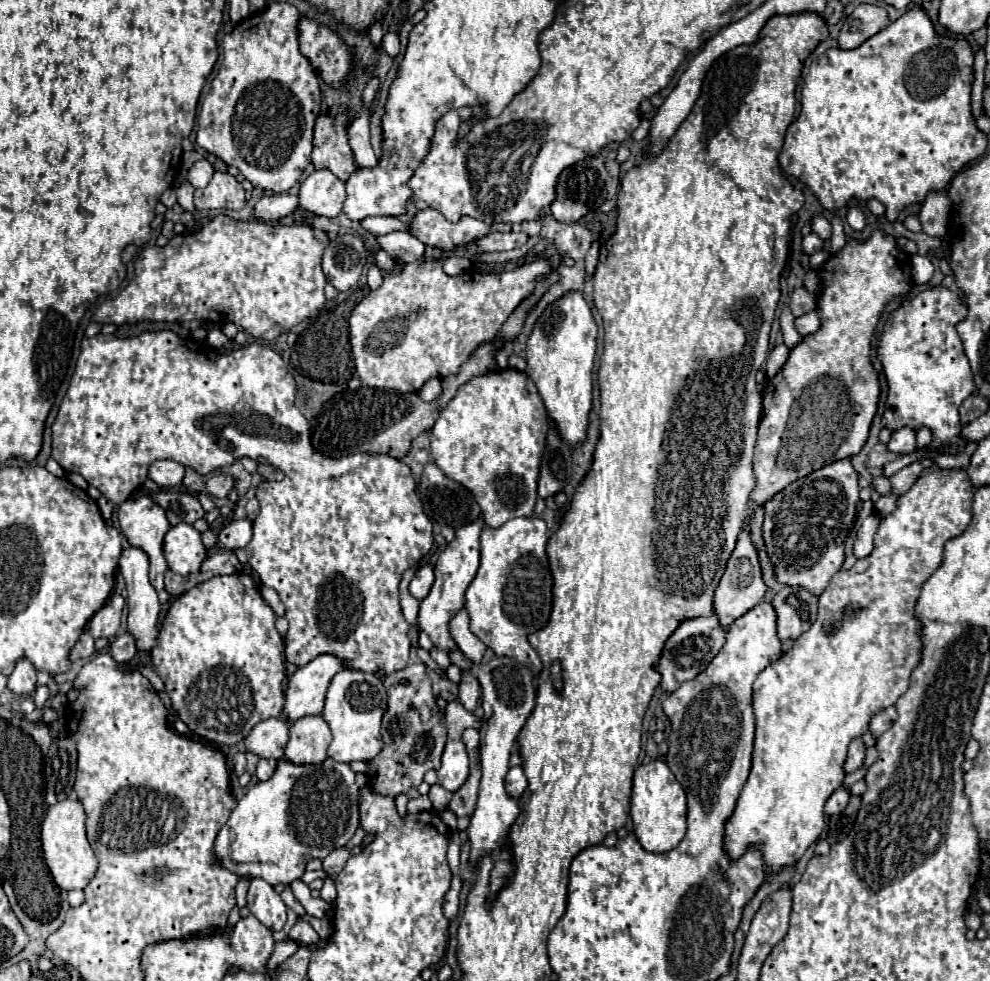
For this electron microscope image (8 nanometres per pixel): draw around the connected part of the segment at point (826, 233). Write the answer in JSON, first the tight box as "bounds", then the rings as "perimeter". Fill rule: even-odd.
{"bounds":[811,214,831,240],"perimeter":[[[815,214],[815,216],[811,218],[811,228],[813,228],[813,232],[819,234],[823,240],[827,240],[827,238],[831,236],[831,226],[829,226],[829,222],[827,222],[827,218],[825,218],[823,214]]]}

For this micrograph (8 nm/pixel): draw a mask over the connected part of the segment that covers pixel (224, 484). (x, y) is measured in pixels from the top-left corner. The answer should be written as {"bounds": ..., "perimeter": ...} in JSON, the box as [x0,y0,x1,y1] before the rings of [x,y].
{"bounds":[207,474,235,498],"perimeter":[[[217,474],[207,480],[207,492],[217,498],[227,498],[227,494],[235,488],[235,478],[229,474]]]}

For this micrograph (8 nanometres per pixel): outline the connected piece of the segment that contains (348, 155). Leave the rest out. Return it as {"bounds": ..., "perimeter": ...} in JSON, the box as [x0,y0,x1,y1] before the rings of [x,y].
{"bounds":[313,106,359,180],"perimeter":[[[333,106],[327,114],[319,114],[313,138],[313,166],[327,168],[339,180],[347,180],[359,166],[347,138],[347,112],[343,106]]]}

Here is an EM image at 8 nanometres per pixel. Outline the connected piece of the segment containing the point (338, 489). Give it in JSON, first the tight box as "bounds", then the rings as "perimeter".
{"bounds":[51,330,433,676],"perimeter":[[[161,330],[161,332],[143,332],[141,336],[135,338],[117,338],[113,334],[97,334],[91,338],[85,338],[81,344],[81,354],[77,360],[77,368],[75,374],[71,378],[69,390],[61,402],[59,414],[51,426],[53,430],[53,458],[65,468],[65,472],[79,472],[89,486],[95,486],[107,500],[111,500],[115,506],[119,506],[121,502],[125,502],[131,492],[141,486],[149,474],[149,466],[155,460],[167,458],[167,460],[175,460],[183,466],[191,466],[195,472],[199,474],[209,474],[215,468],[225,468],[229,466],[229,458],[243,458],[247,456],[247,444],[249,444],[249,458],[253,460],[273,460],[273,466],[279,468],[285,478],[281,482],[261,482],[257,486],[257,500],[259,500],[259,514],[253,520],[253,538],[251,542],[245,546],[245,554],[247,554],[247,562],[249,566],[259,574],[261,582],[269,588],[273,588],[281,602],[287,608],[287,622],[289,622],[289,630],[285,636],[285,658],[287,662],[295,664],[295,666],[305,666],[309,664],[315,656],[321,654],[331,654],[341,658],[347,666],[361,670],[361,672],[369,672],[375,676],[391,676],[397,670],[403,670],[407,666],[409,660],[409,648],[411,642],[407,638],[407,630],[409,624],[401,612],[401,604],[399,604],[399,580],[401,574],[415,566],[421,556],[425,556],[431,550],[433,544],[433,526],[423,510],[423,504],[415,492],[415,480],[413,480],[413,472],[407,464],[403,464],[399,458],[391,458],[387,454],[367,454],[367,452],[357,452],[351,456],[343,456],[343,458],[329,458],[323,456],[321,452],[313,450],[311,444],[311,426],[305,420],[305,416],[299,412],[299,408],[293,404],[295,402],[295,380],[293,374],[289,372],[289,368],[285,366],[283,358],[273,352],[267,346],[261,344],[249,344],[243,346],[239,350],[233,350],[231,354],[219,356],[211,346],[201,344],[201,342],[193,342],[193,340],[181,340],[177,334],[169,332],[169,330]]]}

